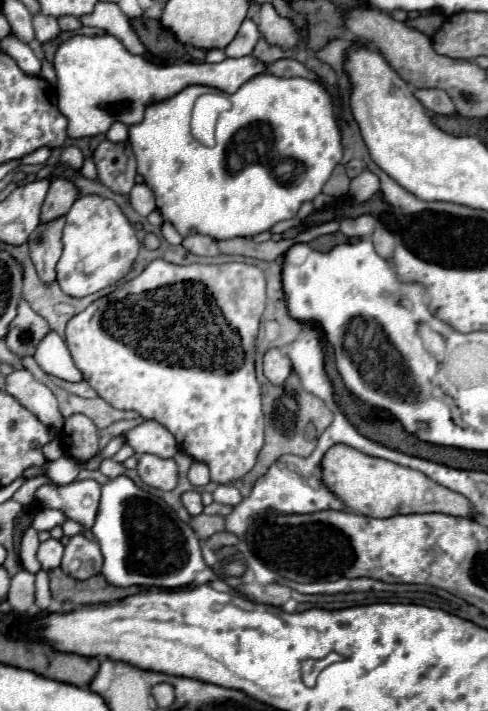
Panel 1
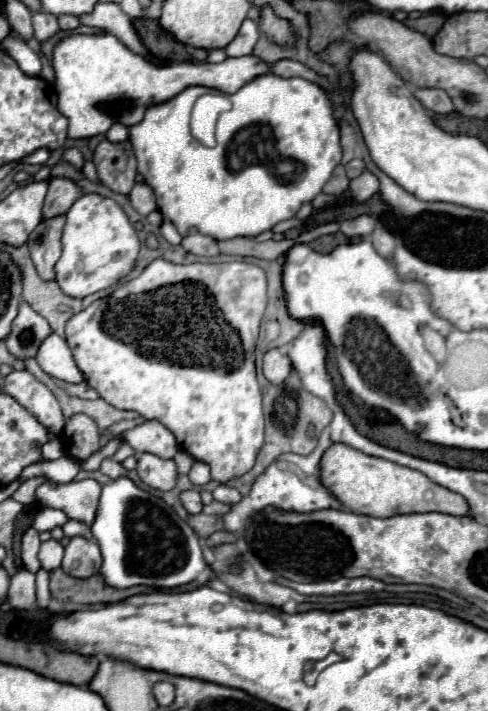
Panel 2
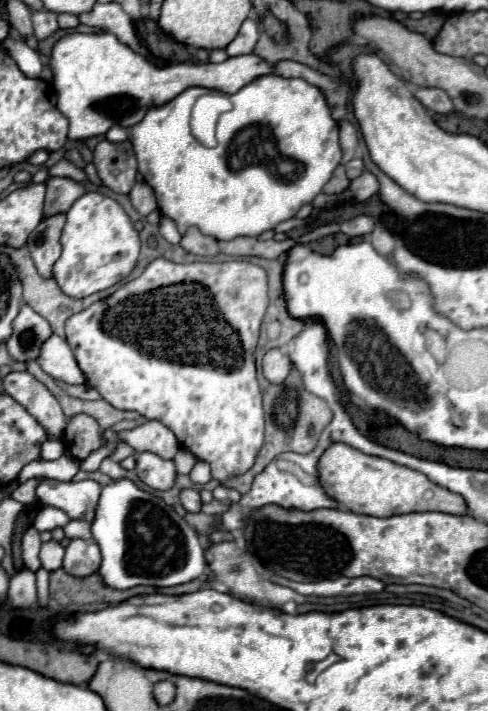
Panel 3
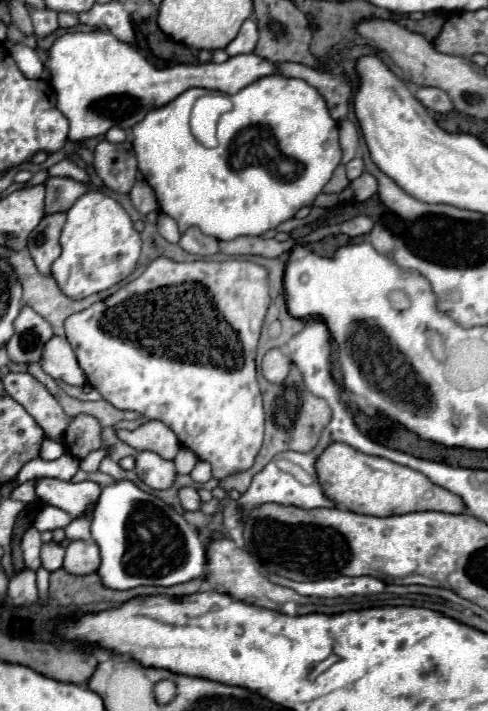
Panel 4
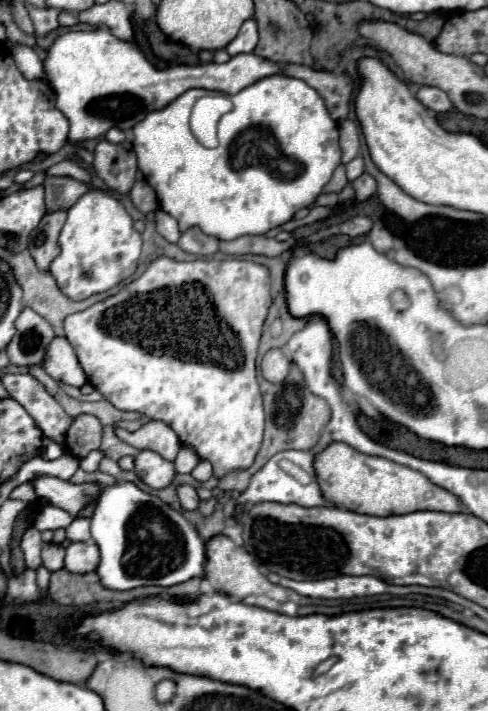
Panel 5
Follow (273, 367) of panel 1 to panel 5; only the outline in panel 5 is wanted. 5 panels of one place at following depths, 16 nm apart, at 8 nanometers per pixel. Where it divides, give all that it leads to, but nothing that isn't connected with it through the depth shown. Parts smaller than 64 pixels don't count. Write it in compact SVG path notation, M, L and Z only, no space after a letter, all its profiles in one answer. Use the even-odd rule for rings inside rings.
M272 348L264 354L262 358L262 376L268 380L268 382L274 382L274 384L280 384L280 380L284 380L284 376L288 374L288 368L290 368L290 360L288 356L278 350L278 348Z

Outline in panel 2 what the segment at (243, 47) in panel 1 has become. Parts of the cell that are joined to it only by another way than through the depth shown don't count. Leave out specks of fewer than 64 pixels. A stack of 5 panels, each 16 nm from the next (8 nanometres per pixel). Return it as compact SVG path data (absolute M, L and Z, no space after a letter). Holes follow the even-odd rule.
M246 18L238 36L226 46L226 54L228 56L246 56L246 54L252 54L256 42L260 38L260 30L258 30L258 24L252 20L252 18Z

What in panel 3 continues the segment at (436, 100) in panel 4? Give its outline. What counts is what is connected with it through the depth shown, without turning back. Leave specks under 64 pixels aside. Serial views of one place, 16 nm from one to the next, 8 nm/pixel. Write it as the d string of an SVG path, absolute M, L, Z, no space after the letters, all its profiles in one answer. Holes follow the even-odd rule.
M418 88L414 94L428 110L438 112L438 114L448 114L454 110L452 100L448 98L448 94L440 88Z

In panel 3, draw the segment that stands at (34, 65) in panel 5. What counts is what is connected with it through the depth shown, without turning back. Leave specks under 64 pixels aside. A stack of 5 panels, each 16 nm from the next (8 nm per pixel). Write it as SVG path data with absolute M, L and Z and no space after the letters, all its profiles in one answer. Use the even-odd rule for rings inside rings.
M4 40L2 46L16 60L16 64L24 72L24 76L28 76L28 78L40 78L42 60L40 60L40 56L32 48L28 48L24 42L18 42L18 40Z

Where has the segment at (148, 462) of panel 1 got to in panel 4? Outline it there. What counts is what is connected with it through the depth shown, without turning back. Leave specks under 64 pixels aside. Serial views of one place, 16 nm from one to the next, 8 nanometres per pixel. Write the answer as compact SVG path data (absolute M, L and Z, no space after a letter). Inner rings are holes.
M144 450L136 456L136 468L134 470L146 486L156 488L156 490L170 488L174 484L174 478L176 478L174 462L164 460L156 452L148 452L148 450Z

